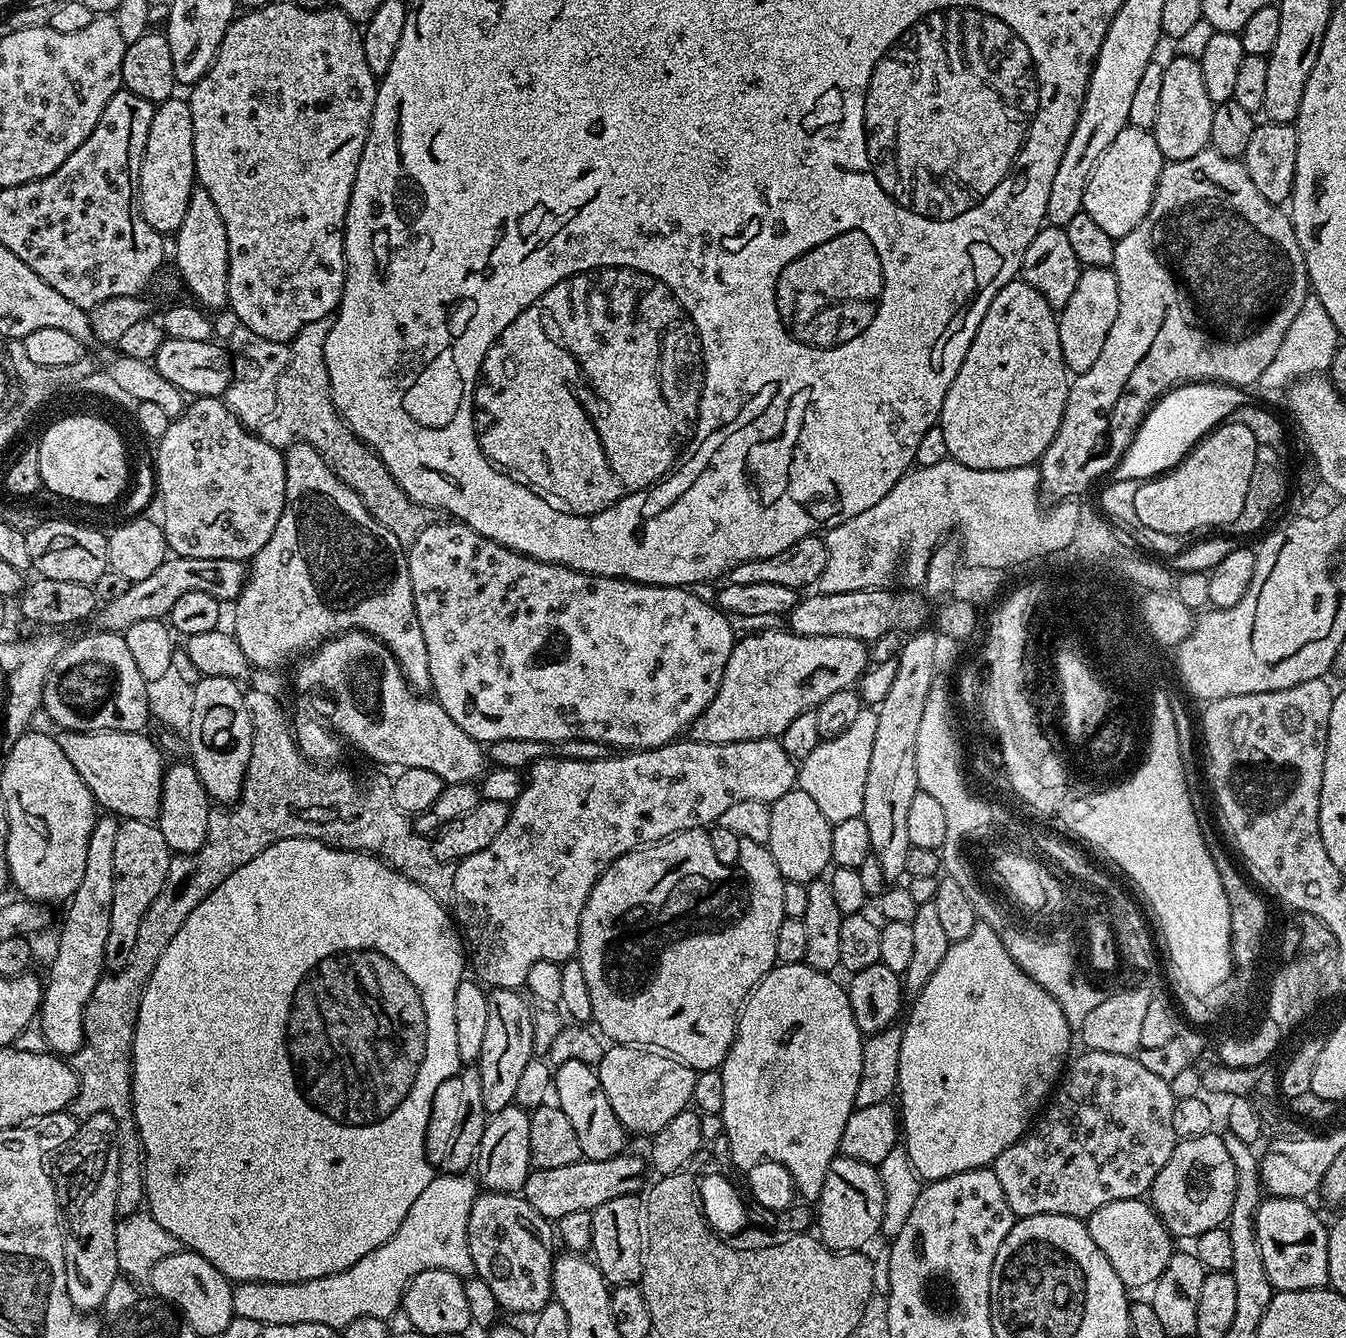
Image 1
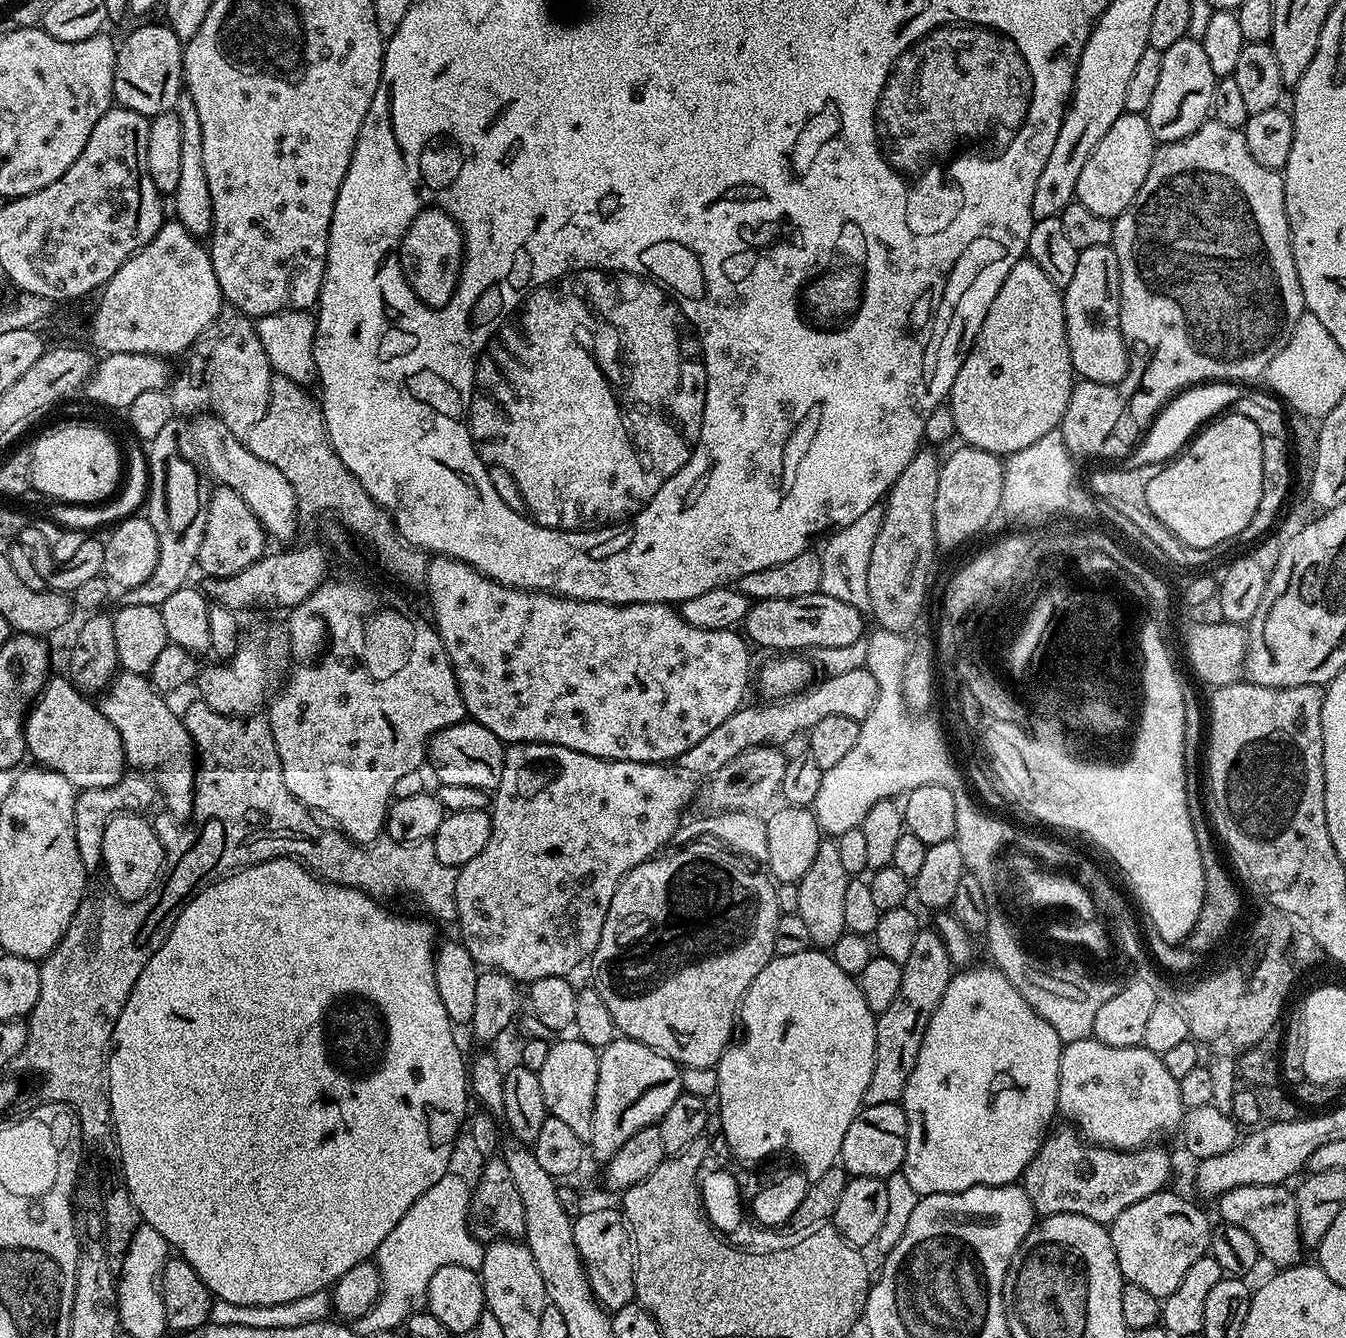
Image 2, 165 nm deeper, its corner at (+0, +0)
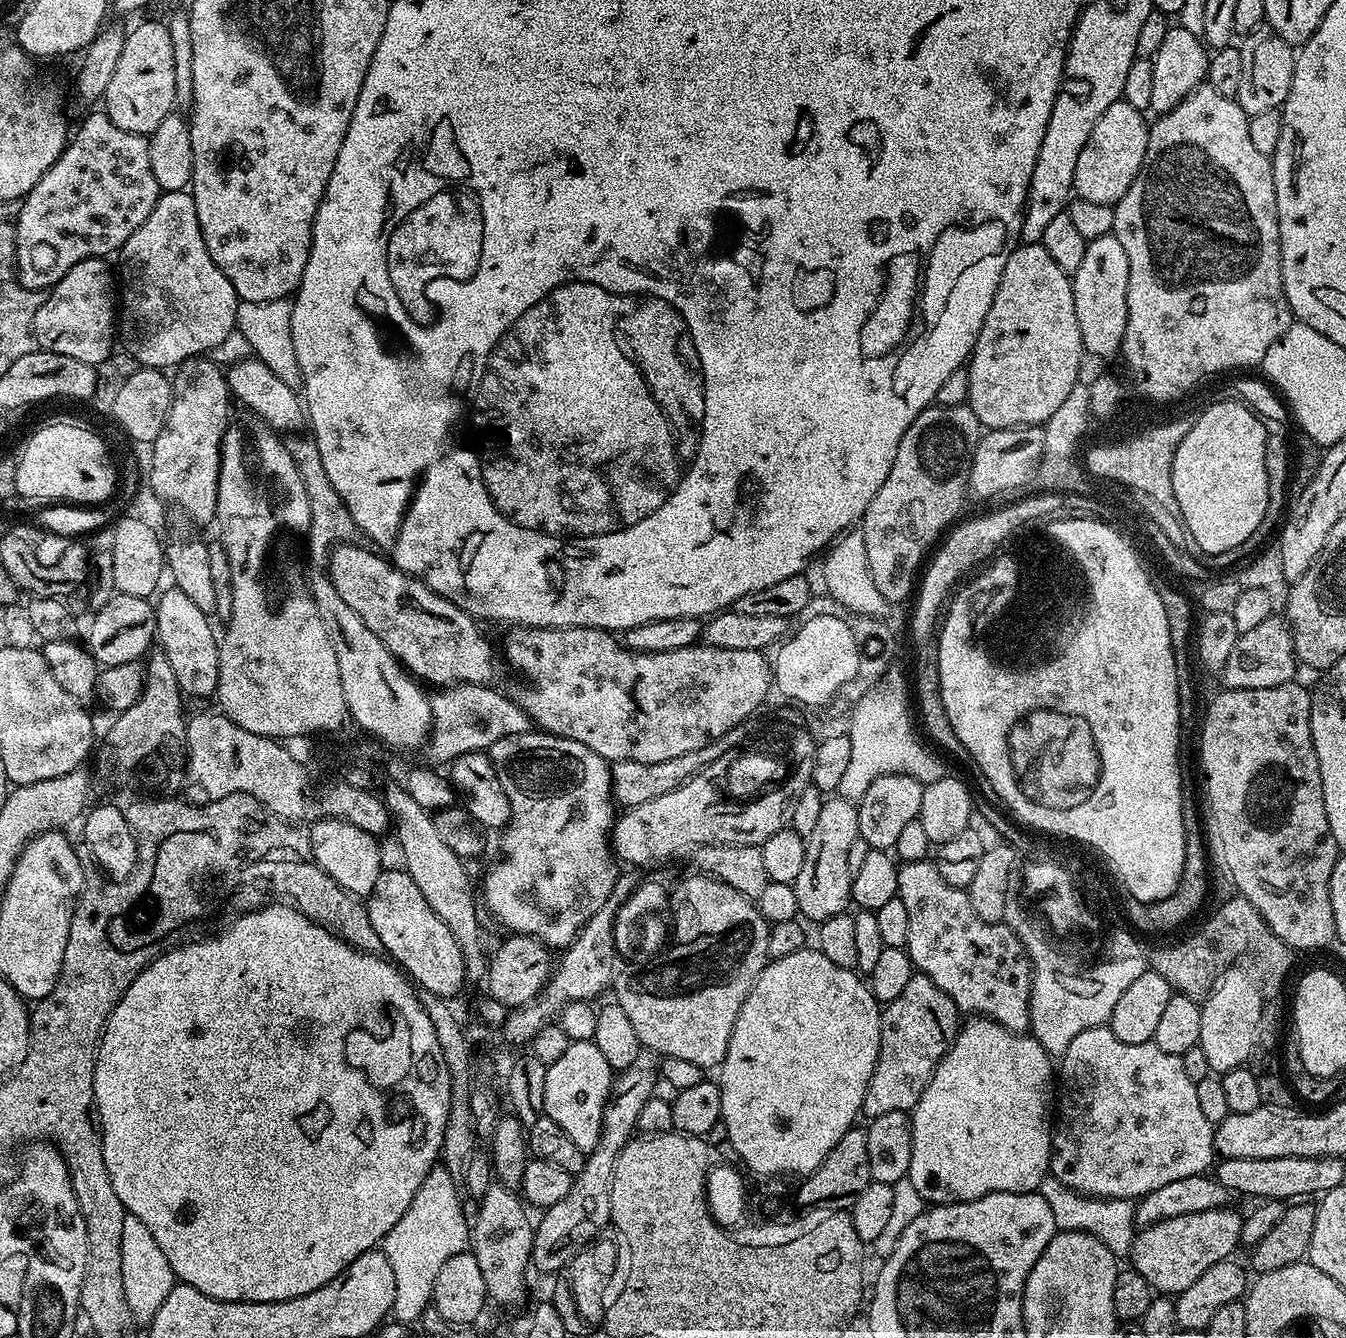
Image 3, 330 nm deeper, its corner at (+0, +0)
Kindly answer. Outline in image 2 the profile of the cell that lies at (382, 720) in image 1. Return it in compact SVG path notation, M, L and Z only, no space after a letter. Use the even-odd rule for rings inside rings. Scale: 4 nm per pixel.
M465 718L459 724L446 726L441 732L432 735L426 748L426 760L436 771L437 781L450 786L474 786L478 790L491 793L502 782L502 766L506 745L486 726Z

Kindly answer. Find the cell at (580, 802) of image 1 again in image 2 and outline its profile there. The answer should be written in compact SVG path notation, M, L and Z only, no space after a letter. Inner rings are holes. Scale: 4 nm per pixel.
M514 744L505 751L502 782L495 788L494 799L490 804L490 842L486 842L482 854L470 858L470 862L463 864L456 872L455 919L460 920L459 939L477 966L484 970L501 972L517 982L531 982L538 978L568 976L583 960L585 963L591 957L600 941L602 926L606 922L606 910L610 910L614 890L625 874L634 870L634 866L651 860L665 847L663 844L675 834L676 827L680 824L680 811L692 800L693 781L687 775L676 770L671 772L668 768L671 767L667 763L603 760L557 744Z

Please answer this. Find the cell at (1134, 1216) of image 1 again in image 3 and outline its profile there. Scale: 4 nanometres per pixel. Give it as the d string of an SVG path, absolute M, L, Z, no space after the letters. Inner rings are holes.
M1231 1207L1215 1208L1198 1214L1182 1214L1178 1218L1166 1218L1152 1224L1149 1228L1137 1231L1136 1239L1132 1241L1130 1253L1131 1267L1135 1268L1142 1278L1160 1294L1178 1294L1193 1284L1204 1271L1210 1270L1214 1262L1222 1262L1233 1255L1232 1252L1240 1244L1240 1231L1244 1225L1241 1213L1231 1212Z

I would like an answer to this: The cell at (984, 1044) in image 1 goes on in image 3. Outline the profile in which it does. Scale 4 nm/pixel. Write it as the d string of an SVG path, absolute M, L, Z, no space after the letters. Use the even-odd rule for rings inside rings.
M968 1018L959 1025L956 1036L948 1045L944 1057L936 1064L932 1077L924 1093L920 1095L919 1102L912 1109L912 1153L910 1154L910 1170L906 1179L914 1182L914 1190L922 1194L922 1198L929 1205L958 1204L961 1200L977 1200L991 1192L1035 1192L1045 1176L1050 1172L1052 1159L1052 1130L1050 1123L1050 1104L1048 1108L1048 1095L1054 1092L1054 1060L1048 1051L1037 1042L1031 1034L1012 1032L1002 1026L997 1020L987 1018Z

